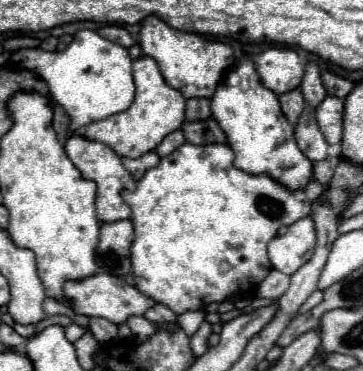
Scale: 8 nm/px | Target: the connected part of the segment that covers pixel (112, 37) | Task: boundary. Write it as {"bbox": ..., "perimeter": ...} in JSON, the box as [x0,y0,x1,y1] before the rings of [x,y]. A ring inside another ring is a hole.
{"bbox":[99,25,135,47],"perimeter":[[[103,25],[101,29],[99,29],[99,33],[105,37],[105,39],[109,39],[109,41],[113,41],[113,43],[117,43],[117,45],[123,45],[123,47],[131,47],[135,41],[131,39],[131,35],[127,33],[127,29],[123,29],[121,25]]]}

